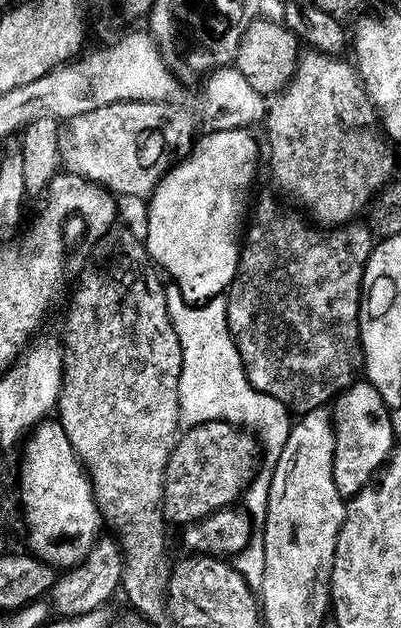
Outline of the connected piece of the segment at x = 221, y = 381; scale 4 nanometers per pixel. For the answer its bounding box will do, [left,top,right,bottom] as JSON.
[179,335,292,460]

